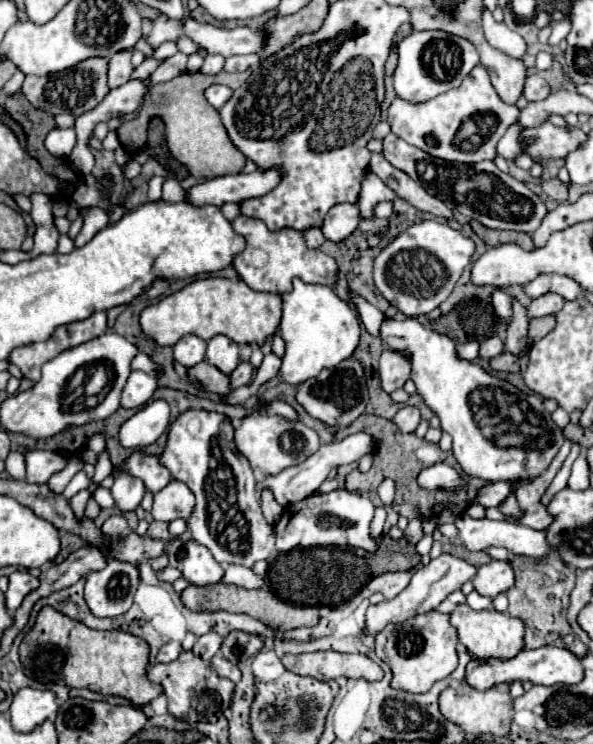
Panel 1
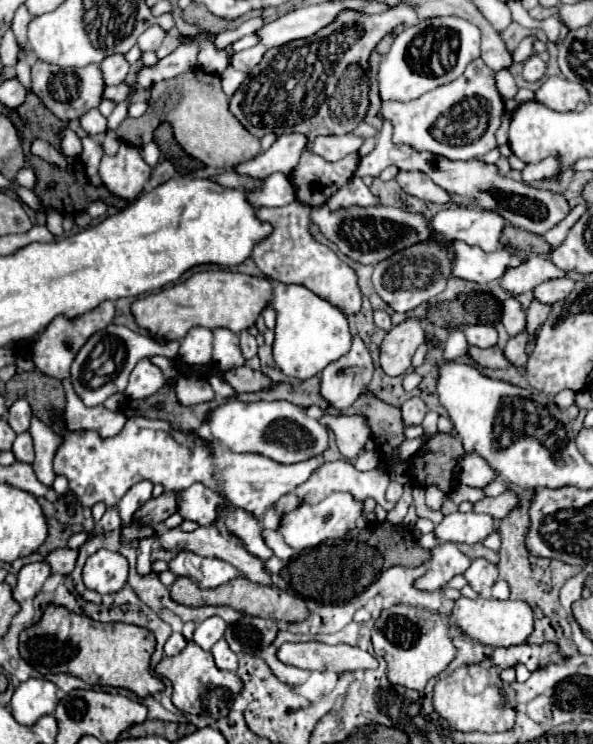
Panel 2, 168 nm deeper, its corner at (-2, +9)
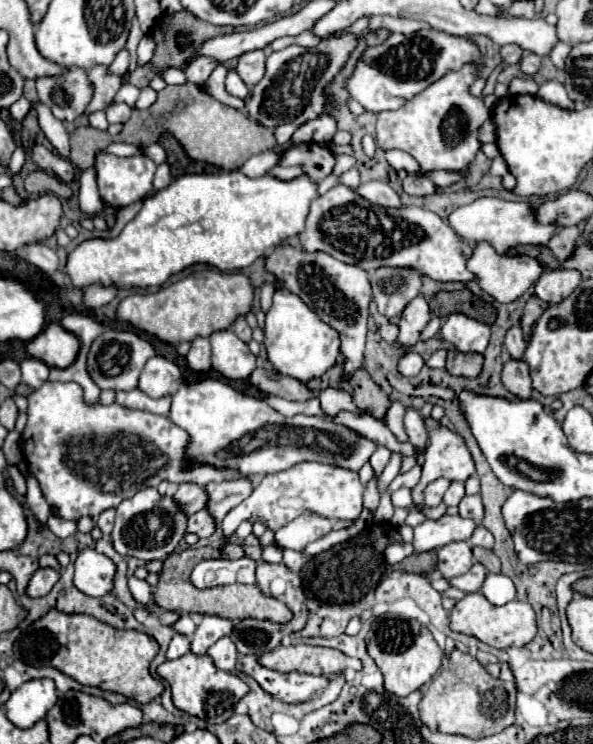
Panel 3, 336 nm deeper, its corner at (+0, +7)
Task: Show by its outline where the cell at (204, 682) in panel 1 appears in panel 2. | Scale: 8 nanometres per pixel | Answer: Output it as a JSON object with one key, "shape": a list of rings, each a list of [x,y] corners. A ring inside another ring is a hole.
{"shape":[[[188,643],[178,655],[164,657],[156,665],[156,673],[162,677],[168,677],[174,687],[172,703],[186,713],[194,715],[206,715],[212,719],[222,719],[228,715],[236,695],[242,691],[242,681],[232,671],[222,671],[216,667],[212,653],[200,649],[196,643]]]}

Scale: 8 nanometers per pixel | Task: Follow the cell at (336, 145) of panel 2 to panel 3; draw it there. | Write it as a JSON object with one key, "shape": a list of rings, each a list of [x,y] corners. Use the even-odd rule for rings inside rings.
{"shape":[[[300,145],[290,149],[280,165],[300,165],[304,169],[304,175],[308,175],[312,181],[320,181],[332,173],[336,159],[328,147]]]}

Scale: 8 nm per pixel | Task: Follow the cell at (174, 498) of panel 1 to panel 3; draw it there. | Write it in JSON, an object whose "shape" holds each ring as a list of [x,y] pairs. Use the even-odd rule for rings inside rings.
{"shape":[[[240,479],[240,481],[208,483],[204,485],[204,491],[208,495],[206,511],[212,515],[216,523],[220,523],[232,507],[236,507],[240,501],[244,501],[252,493],[252,481]]]}

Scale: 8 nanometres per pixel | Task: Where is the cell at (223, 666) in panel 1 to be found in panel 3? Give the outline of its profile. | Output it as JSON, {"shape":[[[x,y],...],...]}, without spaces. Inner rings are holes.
{"shape":[[[222,637],[220,641],[216,641],[210,649],[208,649],[208,655],[212,657],[214,665],[222,671],[234,671],[236,667],[236,647],[234,643],[230,641],[230,637]]]}

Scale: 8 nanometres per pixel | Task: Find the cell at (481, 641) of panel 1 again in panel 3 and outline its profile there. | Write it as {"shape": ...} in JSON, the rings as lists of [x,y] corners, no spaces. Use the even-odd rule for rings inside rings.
{"shape":[[[468,593],[464,599],[460,599],[454,609],[450,611],[450,629],[472,635],[480,641],[484,641],[490,647],[496,649],[508,649],[508,647],[522,647],[528,641],[536,637],[536,621],[534,621],[534,611],[528,603],[524,601],[510,601],[506,605],[492,605],[482,593]]]}

